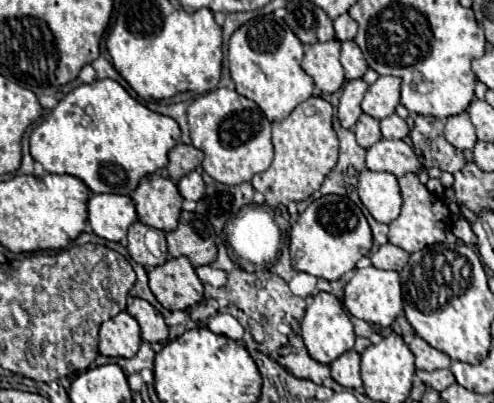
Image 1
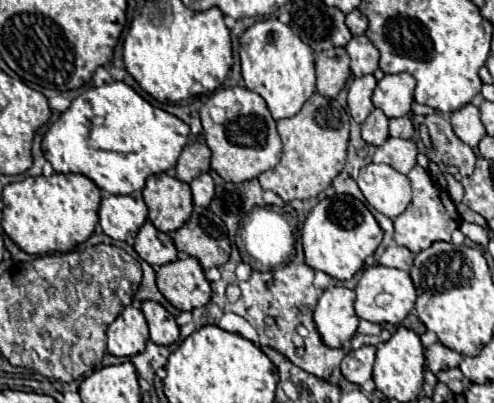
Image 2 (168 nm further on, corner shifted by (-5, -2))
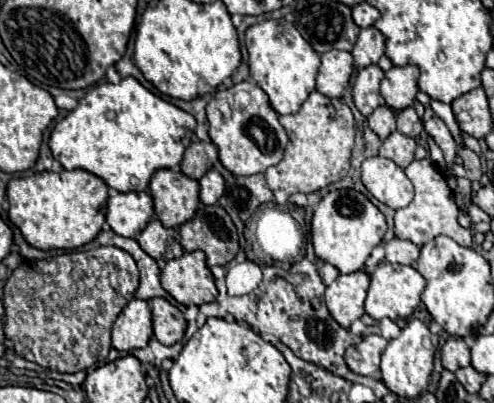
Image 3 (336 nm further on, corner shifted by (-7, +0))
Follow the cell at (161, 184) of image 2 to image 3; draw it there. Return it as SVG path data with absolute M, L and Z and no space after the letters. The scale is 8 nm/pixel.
M159 169L151 177L149 193L157 219L163 227L179 227L189 221L199 207L199 183L181 171Z

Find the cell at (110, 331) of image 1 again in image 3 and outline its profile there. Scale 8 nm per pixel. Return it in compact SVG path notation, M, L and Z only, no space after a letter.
M131 299L113 323L111 345L117 351L141 349L141 347L147 347L151 335L153 335L151 309L147 301Z

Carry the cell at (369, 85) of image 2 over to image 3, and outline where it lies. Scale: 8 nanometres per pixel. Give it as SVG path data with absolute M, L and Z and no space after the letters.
M369 65L369 67L361 69L355 77L353 103L365 117L371 115L371 111L375 111L377 107L385 105L385 101L379 93L381 79L383 79L383 71L379 69L379 65Z

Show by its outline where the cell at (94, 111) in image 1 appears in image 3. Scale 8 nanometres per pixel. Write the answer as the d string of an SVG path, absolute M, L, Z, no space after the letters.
M125 77L121 83L99 83L83 99L79 99L77 109L73 109L63 121L59 121L51 133L49 147L53 157L65 169L85 169L99 179L103 179L111 189L127 191L147 191L149 179L157 169L177 169L187 145L195 133L195 117L183 109L163 101L161 97L147 91L137 79Z

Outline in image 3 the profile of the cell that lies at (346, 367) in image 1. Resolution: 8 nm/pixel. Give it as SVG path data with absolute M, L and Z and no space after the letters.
M379 335L363 337L361 343L351 345L345 351L345 363L357 375L369 376L373 379L380 380L381 353L383 353L385 347L387 347L387 339L383 339Z

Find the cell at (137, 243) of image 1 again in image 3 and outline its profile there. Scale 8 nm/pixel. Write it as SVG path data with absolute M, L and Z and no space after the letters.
M151 219L149 225L139 235L141 249L151 255L155 261L171 261L183 255L183 247L179 243L179 233L175 229L167 229L159 219Z

